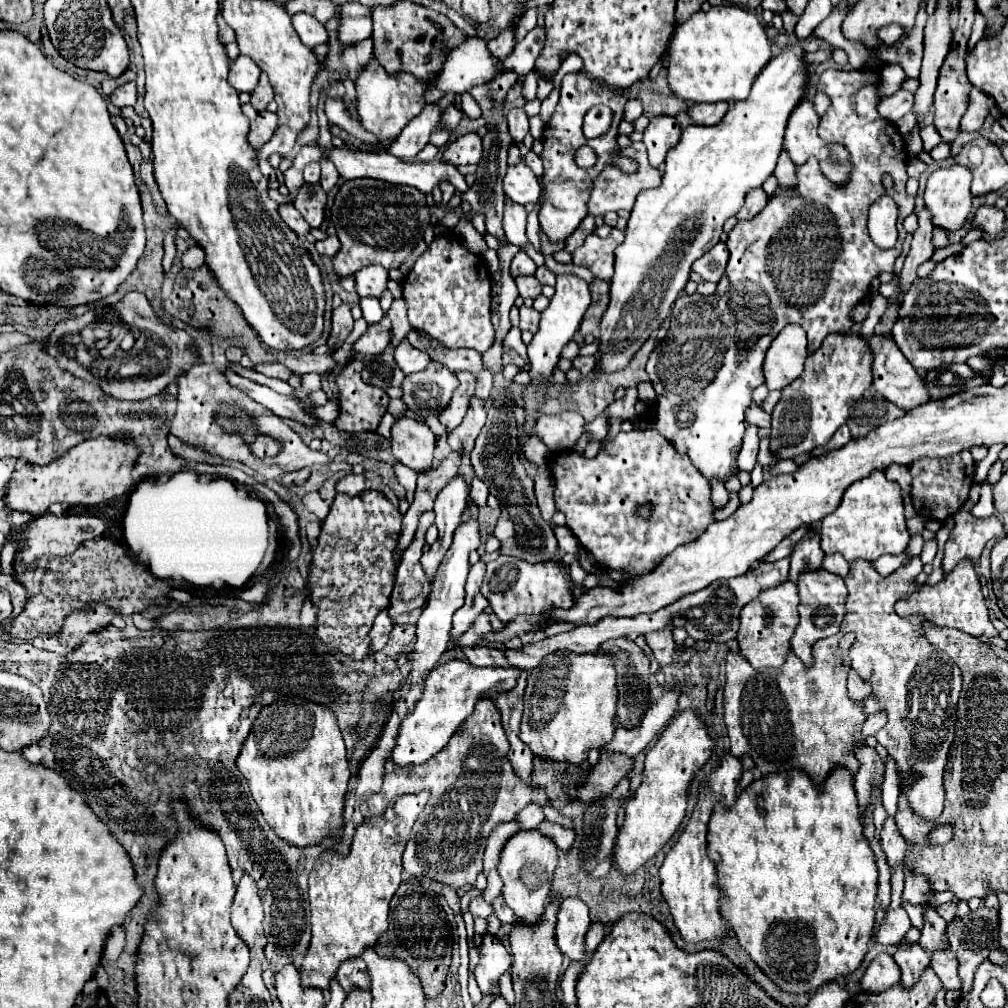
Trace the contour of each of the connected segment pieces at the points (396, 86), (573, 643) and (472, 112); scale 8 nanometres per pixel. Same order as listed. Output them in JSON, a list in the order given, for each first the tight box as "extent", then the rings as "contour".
[{"extent":[354,56,430,142],"contour":[[[374,56],[364,68],[360,68],[354,84],[356,84],[356,110],[358,110],[360,122],[368,132],[376,134],[380,142],[394,140],[402,132],[402,128],[412,118],[416,118],[416,114],[420,114],[420,110],[426,104],[424,92],[430,86],[428,82],[418,80],[408,72],[396,72],[396,74],[386,72],[384,66],[380,66]]]},{"extent":[506,558,788,672],"contour":[[[782,558],[778,562],[770,562],[770,564],[768,562],[756,562],[756,564],[752,564],[750,570],[752,572],[730,578],[728,582],[712,582],[712,586],[706,586],[704,590],[698,590],[696,594],[688,594],[686,598],[680,598],[680,602],[672,602],[672,606],[666,606],[664,610],[656,610],[652,614],[638,614],[638,616],[632,616],[632,618],[612,618],[612,616],[608,616],[608,618],[602,618],[596,626],[576,626],[574,630],[560,632],[560,634],[544,638],[536,644],[524,644],[522,650],[506,650],[506,658],[512,666],[530,672],[540,662],[540,654],[544,656],[552,650],[562,650],[562,648],[578,652],[578,654],[596,652],[600,648],[600,644],[606,642],[606,640],[622,638],[622,636],[630,638],[630,640],[636,640],[638,636],[646,636],[648,632],[664,630],[666,626],[684,628],[688,632],[688,636],[694,638],[694,640],[710,640],[710,642],[728,644],[736,638],[740,608],[744,604],[748,604],[750,600],[754,600],[760,590],[774,588],[774,586],[788,580],[788,558]]]},{"extent":[461,94,481,119],"contour":[[[469,94],[461,95],[461,106],[464,113],[471,119],[477,119],[481,116],[481,109],[476,100]]]}]

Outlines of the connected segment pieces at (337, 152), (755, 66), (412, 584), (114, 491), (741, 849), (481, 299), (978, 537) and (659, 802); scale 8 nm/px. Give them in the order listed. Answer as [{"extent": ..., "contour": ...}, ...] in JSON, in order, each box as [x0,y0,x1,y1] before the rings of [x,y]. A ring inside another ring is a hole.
[{"extent":[320,146,468,194],"contour":[[[330,146],[330,148],[320,148],[324,152],[324,158],[330,160],[336,168],[342,180],[354,180],[354,178],[376,178],[376,180],[384,180],[384,182],[392,182],[392,184],[408,184],[418,188],[424,194],[432,194],[432,190],[440,184],[440,182],[450,182],[458,192],[466,192],[468,184],[464,180],[464,176],[458,172],[456,166],[442,162],[440,158],[434,158],[432,162],[404,162],[392,154],[370,154],[370,152],[352,152],[344,146]]]},{"extent":[668,4,770,104],"contour":[[[724,4],[712,6],[708,12],[698,10],[688,22],[678,24],[670,38],[668,86],[688,104],[742,100],[748,96],[760,70],[768,64],[770,54],[770,40],[752,12]]]},{"extent":[388,512,434,620],"contour":[[[424,512],[420,516],[416,538],[412,540],[412,546],[408,548],[408,552],[404,552],[402,556],[402,562],[396,574],[396,584],[390,594],[390,606],[388,606],[388,616],[392,620],[396,620],[400,614],[420,610],[426,604],[430,582],[424,574],[424,568],[420,566],[420,556],[424,546],[424,532],[432,524],[434,524],[434,512]]]},{"extent":[4,438,138,516],"contour":[[[92,438],[74,448],[70,448],[64,456],[50,462],[48,466],[24,464],[14,470],[12,480],[8,482],[8,490],[4,494],[4,504],[8,510],[28,512],[32,516],[44,514],[52,504],[68,504],[68,506],[88,506],[100,504],[114,496],[122,496],[132,490],[134,480],[130,476],[130,466],[134,464],[138,450],[128,442],[112,440],[112,438]]]},{"extent":[708,768,878,994],"contour":[[[832,768],[824,782],[818,784],[802,770],[790,770],[790,772],[778,772],[778,774],[766,774],[758,780],[754,780],[748,788],[740,792],[734,806],[716,806],[712,812],[710,824],[708,824],[708,854],[716,862],[718,870],[718,888],[720,888],[720,914],[728,922],[728,926],[734,928],[738,942],[744,946],[744,950],[752,956],[752,960],[786,992],[792,994],[814,994],[822,984],[846,976],[854,972],[866,950],[868,942],[872,938],[874,930],[874,904],[876,904],[876,884],[878,884],[878,868],[876,868],[876,856],[864,836],[864,826],[860,820],[860,810],[856,802],[856,792],[852,786],[852,774],[844,768]]]},{"extent":[402,236,496,352],"contour":[[[448,236],[434,238],[434,242],[416,260],[414,268],[406,276],[402,292],[408,306],[408,322],[412,328],[422,330],[426,336],[432,336],[432,340],[438,340],[448,348],[474,348],[478,352],[486,352],[492,346],[496,334],[490,322],[490,274],[484,260],[468,252],[460,240]]]},{"extent":[944,512,1004,574],"contour":[[[956,512],[954,520],[956,524],[944,548],[944,574],[948,574],[956,566],[956,562],[964,558],[978,562],[986,542],[1004,534],[1004,524],[998,520],[996,514],[992,514],[990,518],[974,518],[970,512]]]},{"extent":[612,710,714,874],"contour":[[[694,710],[680,712],[660,734],[656,746],[652,746],[644,760],[642,784],[634,796],[626,802],[624,824],[618,828],[616,844],[612,850],[612,862],[620,874],[636,872],[648,862],[678,830],[686,814],[686,792],[694,772],[710,758],[714,742],[710,740],[704,722]]]}]

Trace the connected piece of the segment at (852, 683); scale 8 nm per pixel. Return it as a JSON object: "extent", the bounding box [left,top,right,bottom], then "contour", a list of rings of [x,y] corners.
{"extent":[848,670,872,702],"contour":[[[852,670],[852,672],[848,674],[848,696],[850,696],[852,700],[856,700],[856,702],[862,702],[862,700],[868,698],[870,692],[872,692],[872,690],[868,690],[868,684],[866,684],[866,682],[860,682],[858,674]]]}

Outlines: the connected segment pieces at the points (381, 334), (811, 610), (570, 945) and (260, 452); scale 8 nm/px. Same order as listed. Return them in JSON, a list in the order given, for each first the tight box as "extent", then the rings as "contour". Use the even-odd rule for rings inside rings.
[{"extent":[354,324,390,354],"contour":[[[370,324],[366,332],[356,340],[354,350],[360,354],[382,354],[390,344],[390,328],[382,324]]]},{"extent":[790,568,846,664],"contour":[[[824,568],[820,570],[810,570],[800,574],[798,578],[798,594],[800,594],[800,624],[790,640],[792,644],[792,652],[806,664],[812,664],[812,644],[820,638],[832,636],[840,630],[840,622],[844,620],[846,614],[846,586],[844,580],[838,574],[826,572]]]},{"extent":[556,898,590,962],"contour":[[[564,898],[558,912],[556,942],[564,956],[578,962],[586,956],[586,930],[590,926],[588,906],[580,898]]]},{"extent":[250,436,282,458],"contour":[[[256,436],[254,442],[250,444],[250,452],[258,458],[268,458],[268,456],[276,456],[282,450],[280,442],[276,442],[272,436]]]}]

